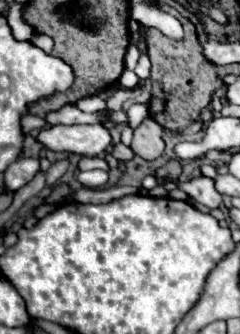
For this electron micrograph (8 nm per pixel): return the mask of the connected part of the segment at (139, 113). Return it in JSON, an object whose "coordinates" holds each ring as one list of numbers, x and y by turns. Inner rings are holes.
{"coordinates":[[134,104,134,106,130,106,128,108,128,120,126,120,126,124,130,126,130,128,136,128,146,116,148,116,148,110,144,110,144,104]]}

